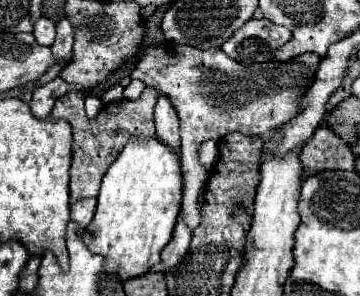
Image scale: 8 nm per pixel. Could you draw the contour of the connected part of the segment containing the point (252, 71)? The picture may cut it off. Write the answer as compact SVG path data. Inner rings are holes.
M164 44L164 46L150 46L140 52L140 60L136 68L130 72L130 78L142 80L146 86L156 88L160 94L170 98L178 118L180 118L180 138L182 138L182 172L184 172L184 200L182 200L182 216L186 224L194 230L202 218L202 188L208 172L198 162L198 148L206 140L220 140L230 132L240 132L246 136L262 136L268 138L274 128L288 122L298 110L298 98L310 88L316 76L316 68L320 58L310 54L300 54L286 62L264 62L264 64L238 64L230 56L226 56L220 48L200 50L186 44Z

